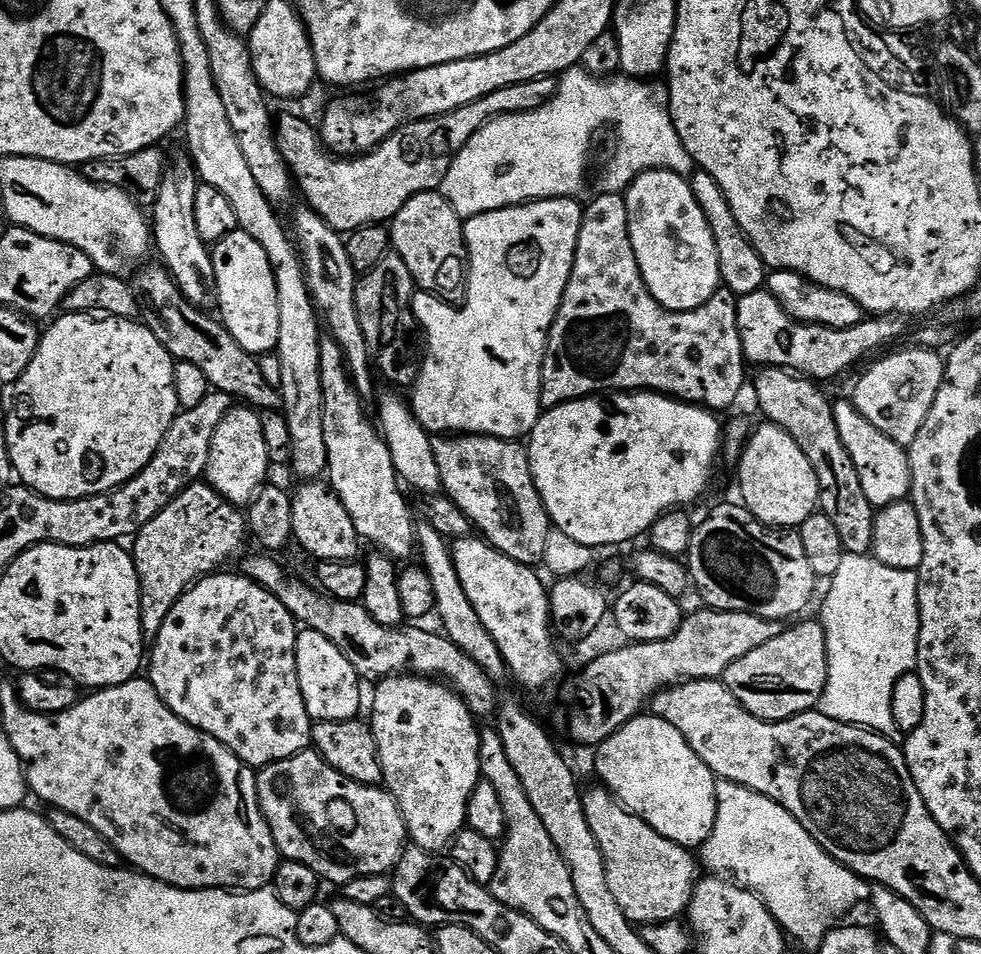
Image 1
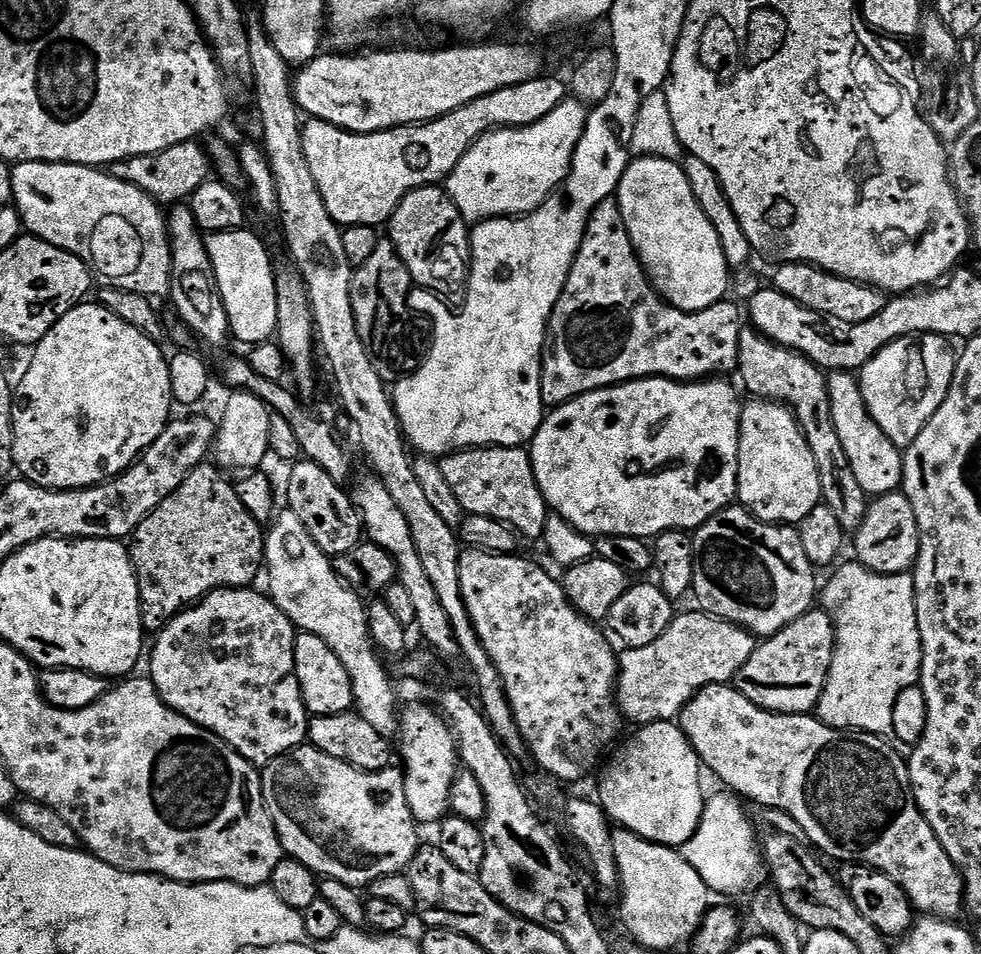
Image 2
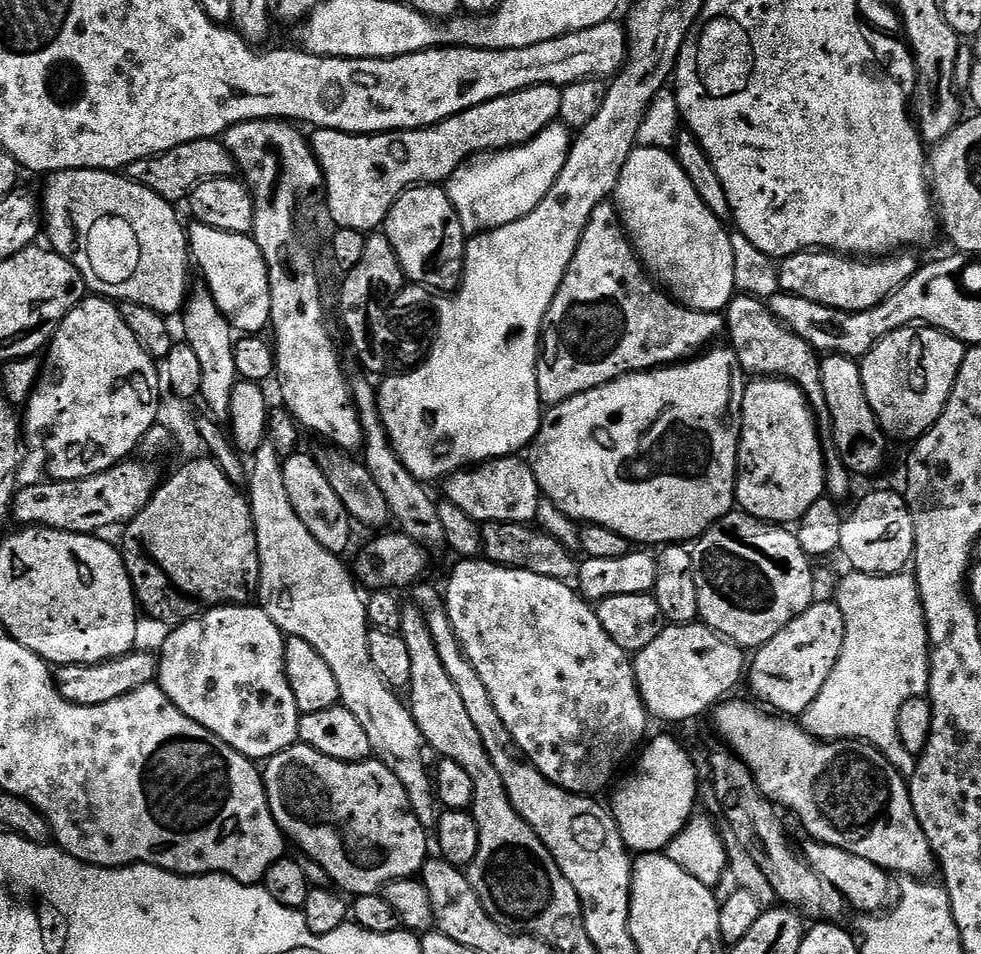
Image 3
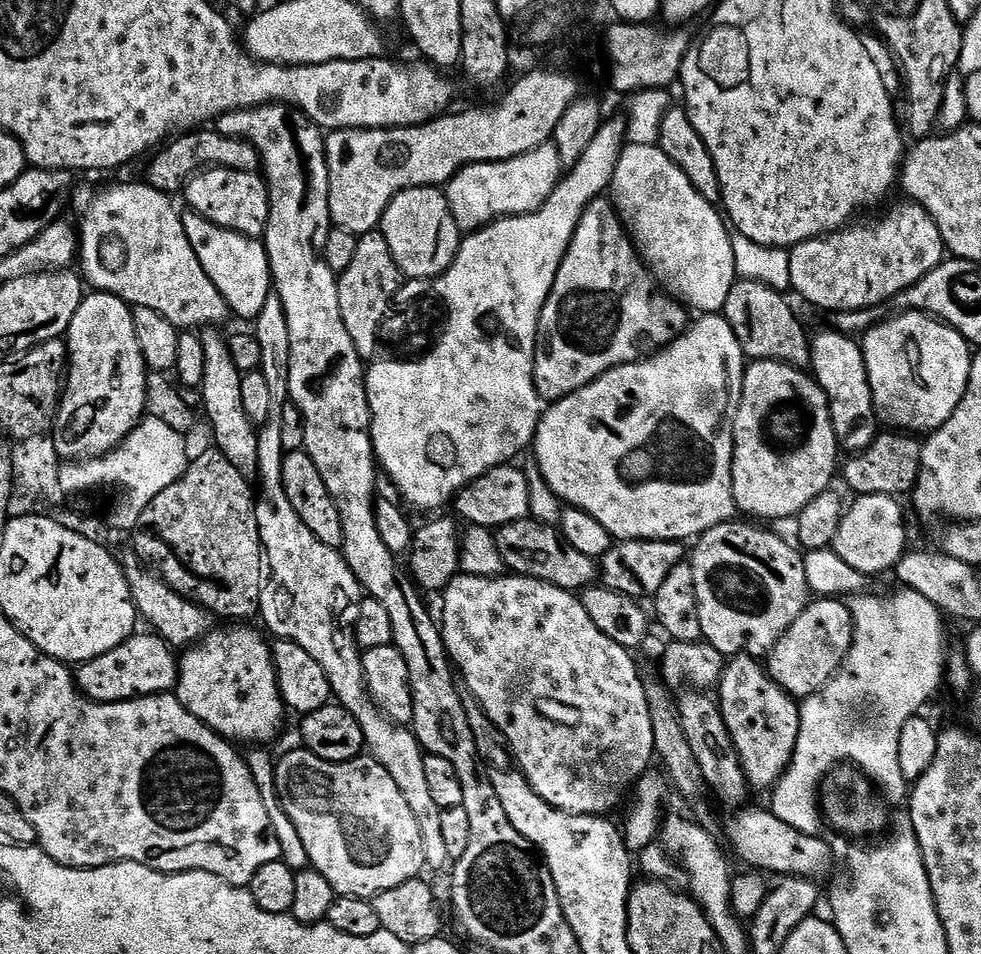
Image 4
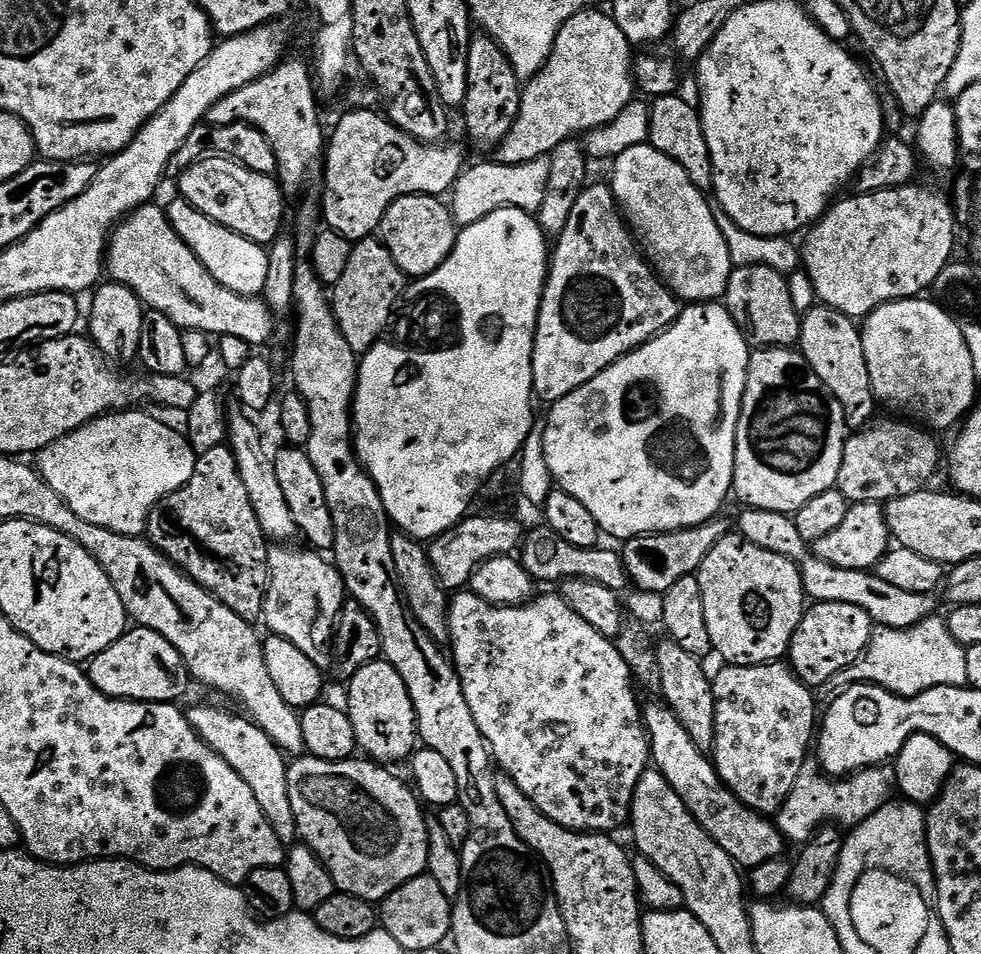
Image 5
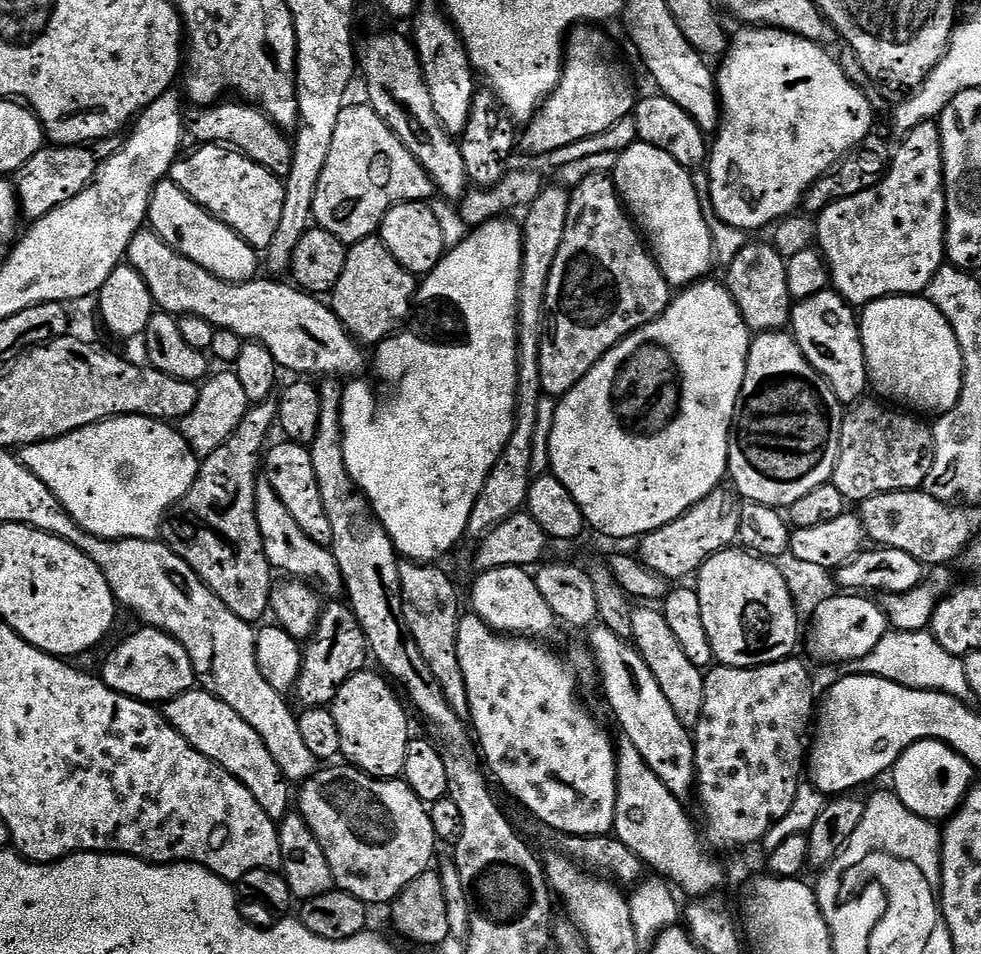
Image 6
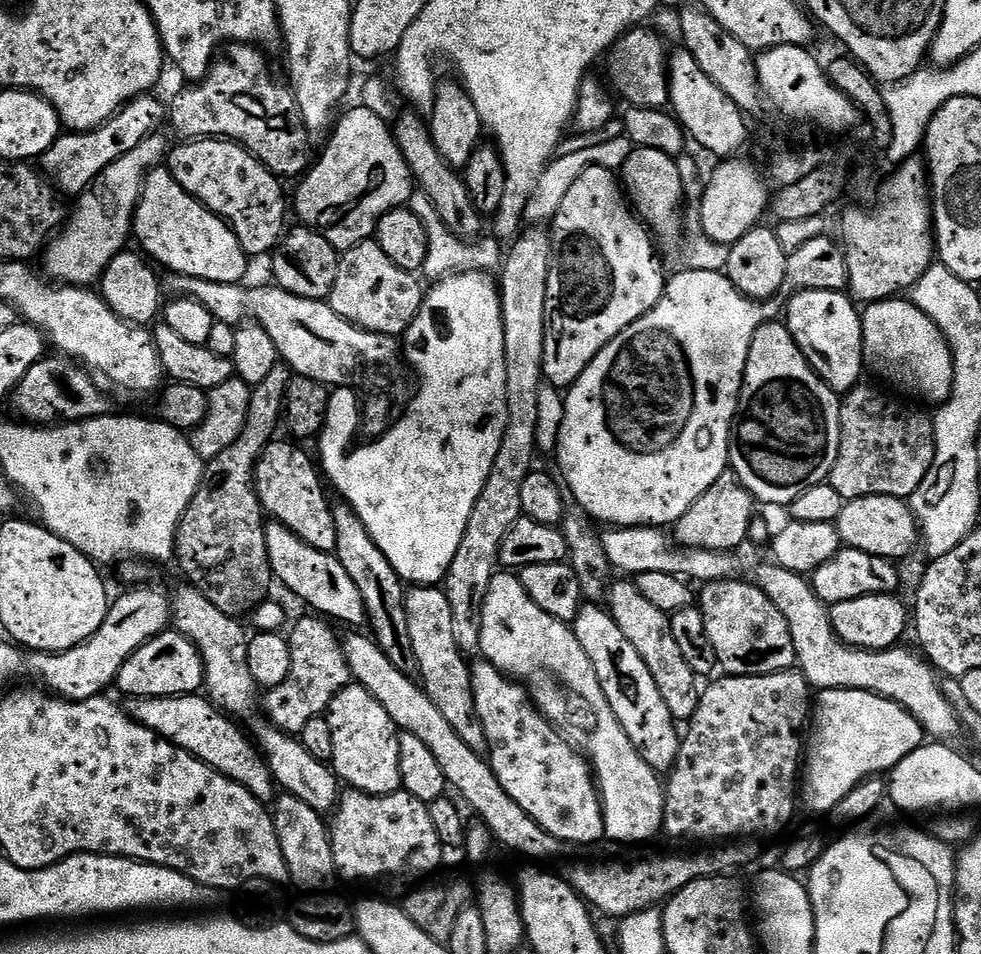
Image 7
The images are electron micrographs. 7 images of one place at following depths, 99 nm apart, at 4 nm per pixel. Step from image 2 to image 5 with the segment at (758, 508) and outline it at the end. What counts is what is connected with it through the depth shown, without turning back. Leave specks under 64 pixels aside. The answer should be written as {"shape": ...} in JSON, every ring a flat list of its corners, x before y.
{"shape":[[762,348,748,358,748,377,742,398,742,410,736,431,735,495,740,495,749,508,761,508,795,514,810,498,818,498,836,486,838,469,842,466,842,450,850,429,838,398,814,374,803,355,792,348]]}

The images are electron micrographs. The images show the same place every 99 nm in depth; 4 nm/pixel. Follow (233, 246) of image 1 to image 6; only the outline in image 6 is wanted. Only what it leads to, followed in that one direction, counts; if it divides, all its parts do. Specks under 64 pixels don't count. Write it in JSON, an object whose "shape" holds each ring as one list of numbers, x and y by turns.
{"shape":[[171,178,161,180,158,187,154,190,154,194,150,198,150,206,148,207,147,223,150,225,151,231,159,234,162,242,166,242,178,254,190,258,190,262,202,266,202,270,206,270,223,280,229,280,231,284,245,284,247,280,257,279,257,249,251,248,240,235,234,230,230,230,230,226,218,222,205,208,194,203]]}

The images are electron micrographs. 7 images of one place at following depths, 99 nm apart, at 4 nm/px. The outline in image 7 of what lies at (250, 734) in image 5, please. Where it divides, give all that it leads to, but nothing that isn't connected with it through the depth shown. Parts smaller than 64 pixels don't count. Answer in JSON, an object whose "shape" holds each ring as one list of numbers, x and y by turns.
{"shape":[[197,693,180,696,129,696,122,707,129,718,154,730,164,740,186,750,204,764,246,786,256,798,265,804,276,796,276,783,255,743,234,724,229,715,218,709,207,697]]}

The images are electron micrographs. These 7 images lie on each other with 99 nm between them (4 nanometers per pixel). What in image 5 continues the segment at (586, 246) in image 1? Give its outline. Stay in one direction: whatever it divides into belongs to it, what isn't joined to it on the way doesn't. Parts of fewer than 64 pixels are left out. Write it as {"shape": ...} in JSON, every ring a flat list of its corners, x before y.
{"shape":[[589,183,583,194,578,198,578,202,574,202,574,210,570,210,570,222,566,222,566,226,560,231,560,235,555,237,554,247,550,252,548,280,544,283,544,297,540,303,540,313,536,323,536,341,534,342,534,354,532,355,532,390,535,399,537,401,545,400,545,405,551,406,562,398,566,398,566,394,578,390,578,386,590,382,590,378,602,374,602,370,606,370,614,362,618,362,626,354,633,352,635,348,642,347,646,341,652,340,658,333,667,332,668,327,679,318,681,311,681,301,669,290,667,284,656,275,652,265,642,255,628,225,625,224,623,216,617,209,616,199,611,187,607,183]]}

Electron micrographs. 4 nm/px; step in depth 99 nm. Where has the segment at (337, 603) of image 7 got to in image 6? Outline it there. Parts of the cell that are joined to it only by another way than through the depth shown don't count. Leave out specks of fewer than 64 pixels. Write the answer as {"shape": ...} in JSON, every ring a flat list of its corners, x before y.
{"shape":[[267,478,256,481,256,497,254,498,256,517,258,518,258,534,262,534,262,546,266,550,266,558,277,573,285,572,285,577,294,580,303,580,311,584,317,592,328,598,340,598,345,595,342,570,338,570,338,562,325,545,314,542,294,522,290,510,282,506,282,498,274,494,274,486,270,486]]}

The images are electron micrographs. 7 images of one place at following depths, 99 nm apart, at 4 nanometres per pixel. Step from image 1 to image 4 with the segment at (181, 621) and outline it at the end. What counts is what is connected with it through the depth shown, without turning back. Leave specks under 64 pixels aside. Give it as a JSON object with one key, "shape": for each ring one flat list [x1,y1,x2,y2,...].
{"shape":[[252,626,224,627,228,628,217,627,209,632,179,657,180,679,174,695,194,718,213,728,225,740,237,745,271,745,271,740,279,738,286,715,272,644,264,641,263,631,248,628]]}

